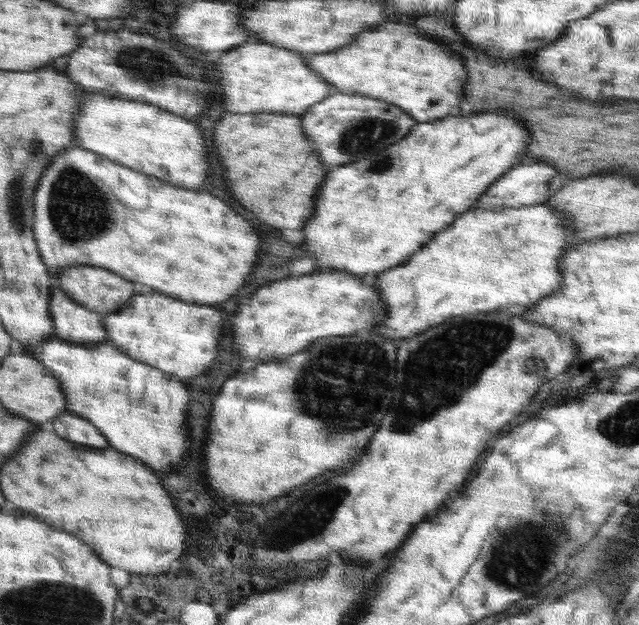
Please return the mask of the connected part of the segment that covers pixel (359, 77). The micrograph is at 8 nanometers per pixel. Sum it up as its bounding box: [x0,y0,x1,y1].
[308,21,468,122]

